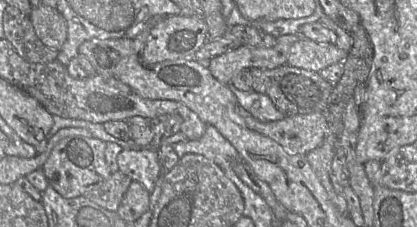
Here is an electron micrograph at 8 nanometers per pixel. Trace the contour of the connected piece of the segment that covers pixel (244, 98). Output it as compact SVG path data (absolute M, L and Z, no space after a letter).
M232 83L228 86L236 97L239 105L257 120L261 122L271 122L281 120L285 117L267 95L254 90L240 91Z

